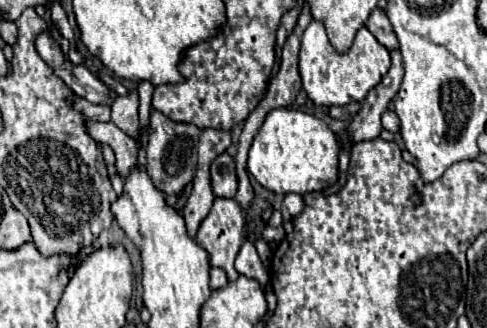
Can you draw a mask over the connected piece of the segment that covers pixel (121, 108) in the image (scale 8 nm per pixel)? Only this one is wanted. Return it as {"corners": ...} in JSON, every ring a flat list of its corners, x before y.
{"corners":[[129,90,125,96,117,96,115,102,111,104,111,122,131,138,135,138,139,132,137,106,139,106,137,90]]}

